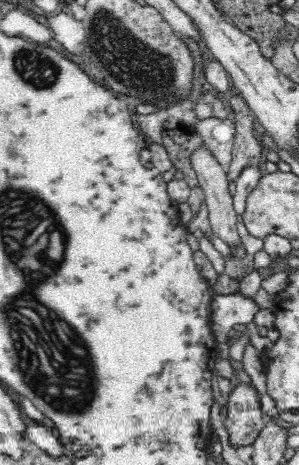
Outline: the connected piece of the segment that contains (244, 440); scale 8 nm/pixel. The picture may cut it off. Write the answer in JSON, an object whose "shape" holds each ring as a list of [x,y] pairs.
{"shape":[[[239,384],[228,397],[224,426],[234,447],[253,445],[261,429],[266,425],[266,417],[257,394],[251,384]]]}

